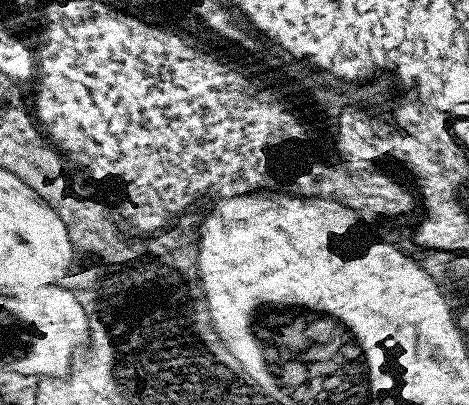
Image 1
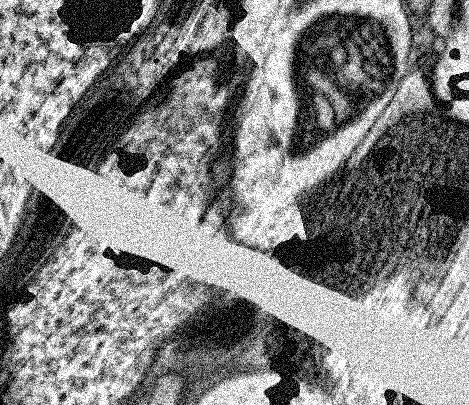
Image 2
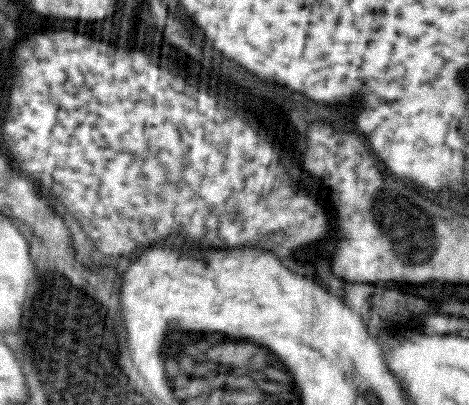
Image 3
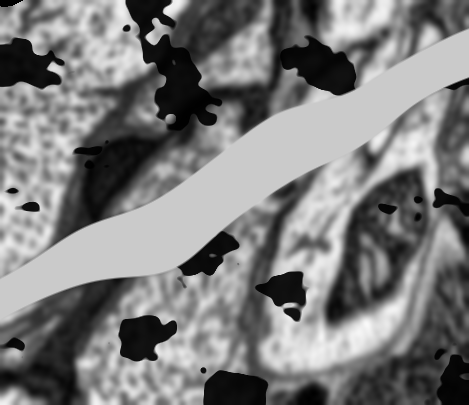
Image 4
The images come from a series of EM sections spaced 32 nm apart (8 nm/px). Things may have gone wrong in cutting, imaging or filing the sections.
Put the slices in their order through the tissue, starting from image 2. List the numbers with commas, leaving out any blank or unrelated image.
2, 4, 3, 1

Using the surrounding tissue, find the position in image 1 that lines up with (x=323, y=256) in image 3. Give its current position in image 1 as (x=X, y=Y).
(x=404, y=226)

